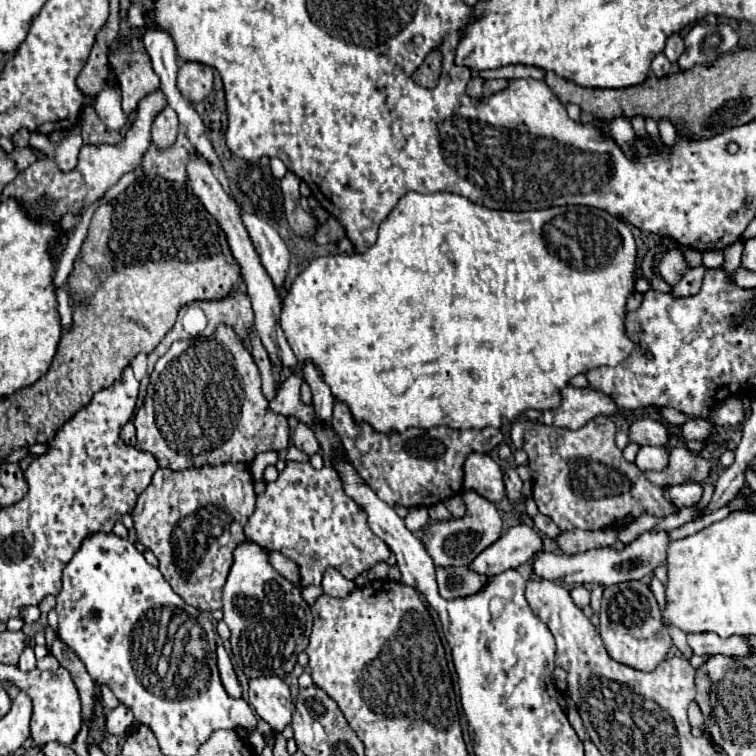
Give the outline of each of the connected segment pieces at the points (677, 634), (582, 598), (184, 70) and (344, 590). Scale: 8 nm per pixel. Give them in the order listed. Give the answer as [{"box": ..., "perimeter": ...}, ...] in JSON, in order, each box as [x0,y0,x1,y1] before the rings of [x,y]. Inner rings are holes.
[{"box":[667,627,691,659],"perimeter":[[[667,627],[667,629],[669,629],[669,635],[671,635],[671,639],[673,639],[673,645],[689,659],[689,657],[691,657],[691,649],[689,649],[689,645],[687,645],[687,641],[685,641],[685,633],[679,631],[679,629],[675,629],[675,627]]]},{"box":[571,585,589,607],"perimeter":[[[583,585],[573,587],[573,589],[571,589],[571,597],[573,597],[573,601],[575,601],[577,607],[585,607],[585,605],[589,605],[589,591],[587,591]]]},{"box":[177,63,213,101],"perimeter":[[[183,63],[177,75],[177,87],[191,101],[203,101],[213,89],[213,69],[201,63]]]},{"box":[321,569,359,597],"perimeter":[[[327,569],[323,575],[323,583],[321,583],[323,591],[331,597],[347,597],[349,593],[353,593],[353,589],[359,589],[353,581],[345,579],[341,573],[337,573],[335,569]]]}]

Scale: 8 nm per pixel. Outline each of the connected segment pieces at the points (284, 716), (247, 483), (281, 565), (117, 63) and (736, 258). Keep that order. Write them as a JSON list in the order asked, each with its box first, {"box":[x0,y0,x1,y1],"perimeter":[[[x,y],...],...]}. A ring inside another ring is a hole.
[{"box":[249,677,293,733],"perimeter":[[[259,677],[249,681],[249,705],[257,717],[267,721],[273,731],[281,733],[293,715],[293,701],[289,687],[279,677]]]},{"box":[133,463,255,611],"perimeter":[[[225,463],[225,465],[205,465],[199,469],[171,471],[157,469],[151,485],[139,495],[137,505],[133,509],[133,521],[137,529],[139,541],[155,553],[159,559],[159,571],[171,589],[183,597],[185,603],[201,609],[201,611],[217,611],[221,609],[223,585],[229,575],[229,565],[233,565],[233,549],[247,541],[245,525],[255,507],[255,491],[253,477],[249,475],[249,467],[245,463]]]},{"box":[269,551,299,583],"perimeter":[[[269,551],[269,563],[277,569],[277,573],[289,577],[293,583],[299,581],[299,571],[297,571],[297,565],[293,561],[289,561],[287,557],[283,557],[281,553],[277,551]]]},{"box":[109,41,161,115],"perimeter":[[[133,41],[131,49],[115,49],[109,57],[109,67],[117,71],[117,83],[123,93],[123,111],[129,115],[137,109],[141,99],[155,93],[161,85],[157,73],[151,67],[149,55],[139,41]]]},{"box":[723,241,743,279],"perimeter":[[[737,241],[737,243],[729,245],[723,253],[725,253],[723,269],[725,269],[725,273],[727,273],[727,277],[729,277],[729,279],[735,279],[735,271],[737,271],[737,267],[739,267],[739,263],[741,263],[743,243],[741,243],[741,241]]]}]

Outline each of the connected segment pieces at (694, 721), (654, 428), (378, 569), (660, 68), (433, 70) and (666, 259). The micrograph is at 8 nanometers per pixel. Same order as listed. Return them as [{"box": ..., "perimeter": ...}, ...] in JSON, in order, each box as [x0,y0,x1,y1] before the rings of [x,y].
[{"box":[688,701,704,730],"perimeter":[[[692,701],[688,706],[688,721],[692,727],[703,730],[704,716],[695,701]]]},{"box":[629,417,671,447],"perimeter":[[[651,417],[635,419],[629,427],[629,439],[639,445],[653,445],[653,447],[667,447],[671,433],[667,427]]]},{"box":[367,563,389,581],"perimeter":[[[377,563],[377,565],[373,565],[373,567],[367,571],[367,579],[369,579],[369,581],[377,581],[377,579],[385,581],[385,579],[387,579],[387,571],[389,571],[387,563]]]},{"box":[651,53,673,77],"perimeter":[[[659,53],[659,55],[653,59],[651,69],[653,69],[653,75],[655,75],[655,77],[667,77],[667,75],[671,73],[673,65],[667,61],[667,57],[665,57],[663,53]]]},{"box":[413,51,442,89],"perimeter":[[[433,51],[427,61],[422,63],[415,73],[413,73],[413,80],[422,87],[432,89],[438,83],[441,76],[442,55],[439,51]]]},{"box":[659,249,687,285],"perimeter":[[[671,249],[663,255],[661,263],[659,263],[659,275],[669,283],[669,285],[675,285],[687,271],[687,265],[685,265],[685,259],[683,259],[683,253],[679,249]]]}]

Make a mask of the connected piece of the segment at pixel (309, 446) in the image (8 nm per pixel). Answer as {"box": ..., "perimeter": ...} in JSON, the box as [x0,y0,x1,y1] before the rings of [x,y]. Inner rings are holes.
{"box":[293,423,321,457],"perimeter":[[[299,423],[295,433],[293,433],[293,445],[301,451],[305,451],[309,457],[313,457],[315,453],[319,453],[321,449],[317,449],[317,437],[315,433],[305,425],[305,423]]]}

